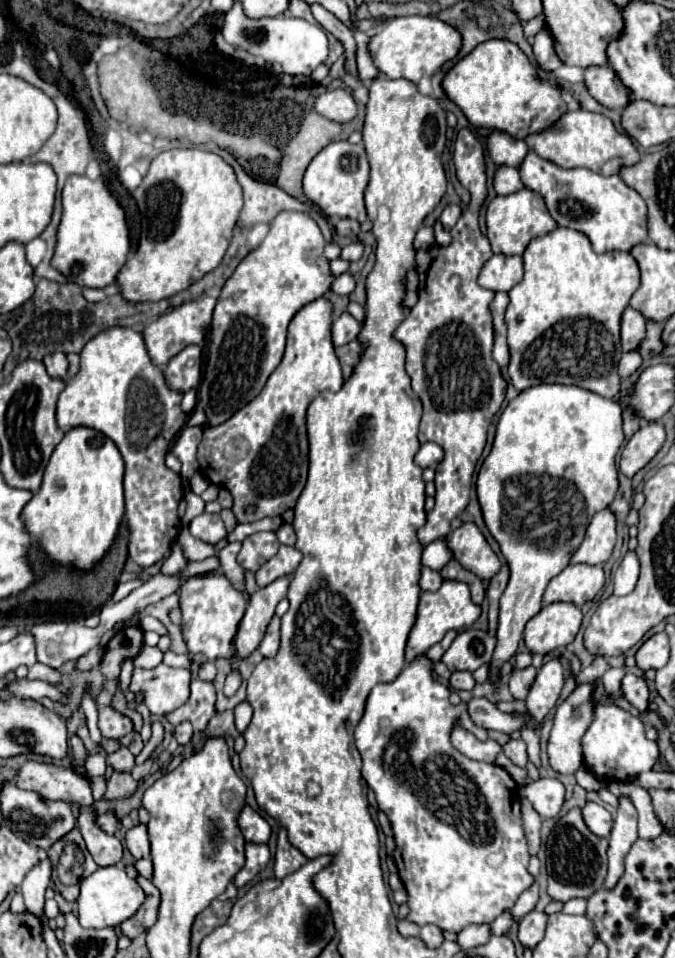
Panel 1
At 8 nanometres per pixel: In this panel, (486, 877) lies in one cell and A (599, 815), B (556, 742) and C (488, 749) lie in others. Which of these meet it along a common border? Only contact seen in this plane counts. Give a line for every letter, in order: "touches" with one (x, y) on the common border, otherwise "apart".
A: apart
B: apart
C: touches (459, 750)

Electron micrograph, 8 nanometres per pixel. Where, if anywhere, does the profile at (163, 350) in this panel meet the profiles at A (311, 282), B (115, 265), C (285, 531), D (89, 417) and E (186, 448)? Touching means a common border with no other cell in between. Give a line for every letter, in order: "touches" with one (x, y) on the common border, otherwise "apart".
A: touches (212, 320)
B: apart
C: apart
D: touches (147, 351)
E: apart

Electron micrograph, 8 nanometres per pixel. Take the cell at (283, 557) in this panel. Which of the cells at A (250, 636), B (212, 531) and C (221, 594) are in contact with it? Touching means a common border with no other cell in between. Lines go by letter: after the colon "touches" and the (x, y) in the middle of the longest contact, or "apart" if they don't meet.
A: touches (274, 580)
B: apart
C: apart

